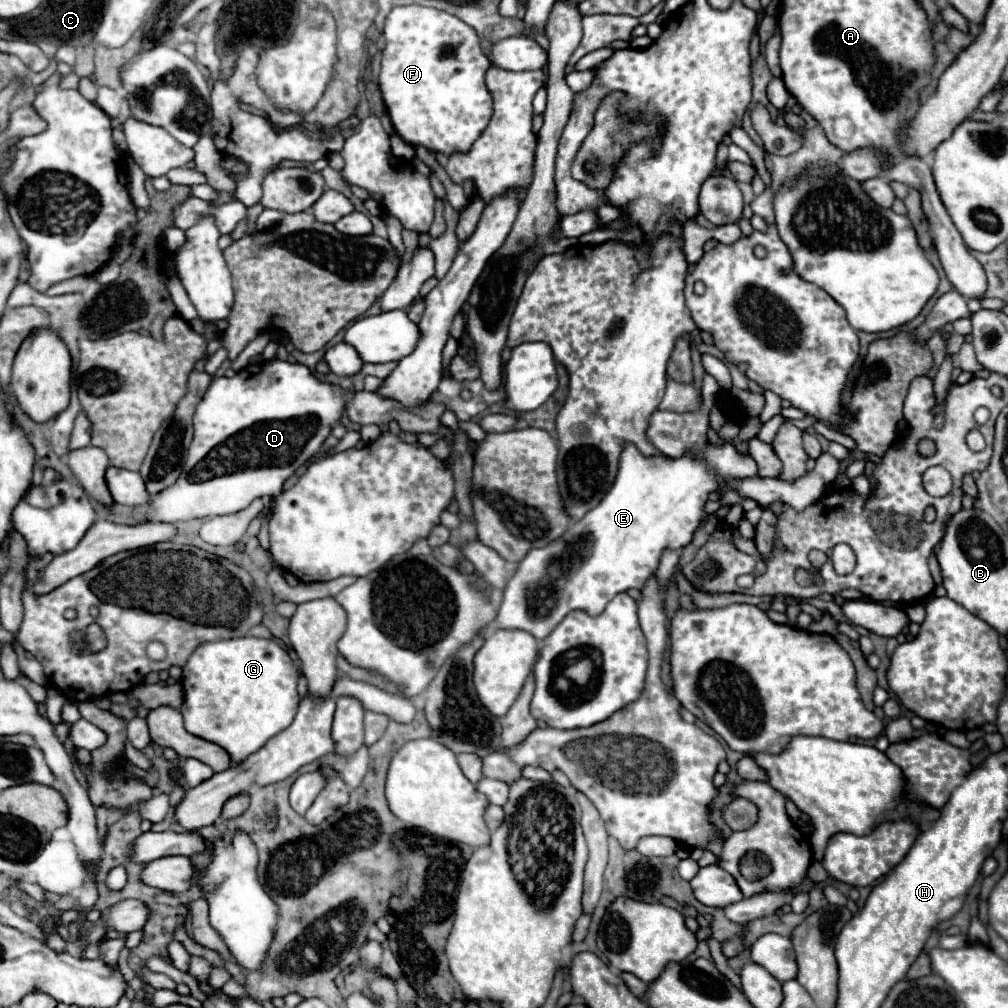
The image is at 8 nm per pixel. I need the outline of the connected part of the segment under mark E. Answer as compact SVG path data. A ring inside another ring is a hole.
M628 443L620 457L618 477L600 505L588 511L584 519L572 523L562 537L550 541L546 547L530 549L520 561L516 573L504 589L494 627L522 629L532 633L536 639L546 639L570 611L584 611L590 617L598 617L614 595L628 589L640 589L648 575L658 569L660 553L666 547L682 549L692 541L696 527L704 519L704 503L708 493L718 489L718 481L722 477L756 477L756 463L750 457L740 455L732 445L708 445L704 457L706 463L700 457L642 457L640 451Z

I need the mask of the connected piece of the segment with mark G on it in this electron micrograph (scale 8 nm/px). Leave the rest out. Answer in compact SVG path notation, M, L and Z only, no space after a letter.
M240 637L228 641L212 641L200 645L184 665L184 703L180 707L184 717L184 727L188 733L220 745L230 755L230 765L236 767L244 763L252 753L262 749L268 739L286 729L298 711L298 669L294 667L290 655L280 643L258 639L258 637Z

